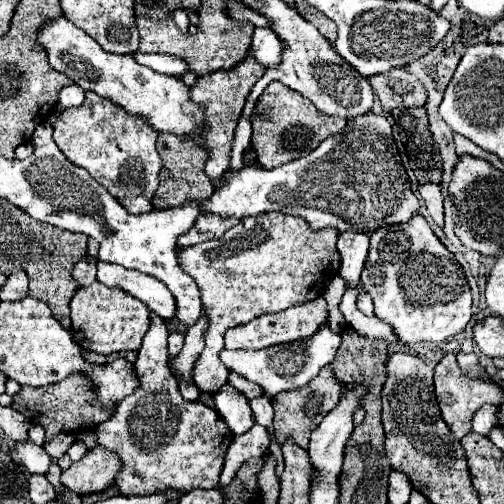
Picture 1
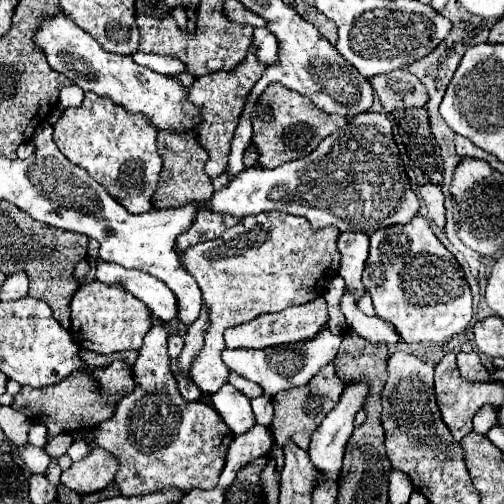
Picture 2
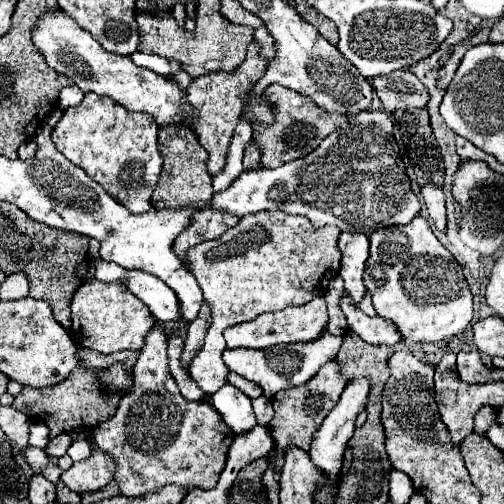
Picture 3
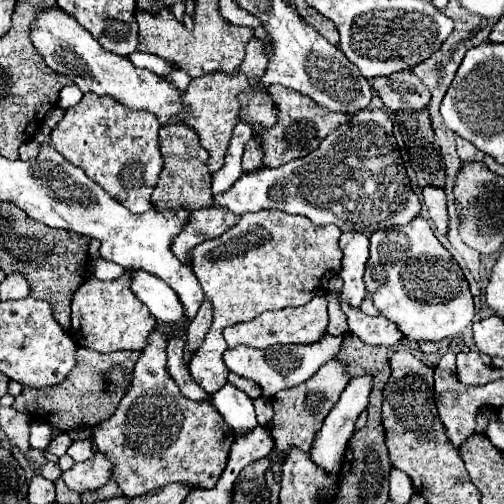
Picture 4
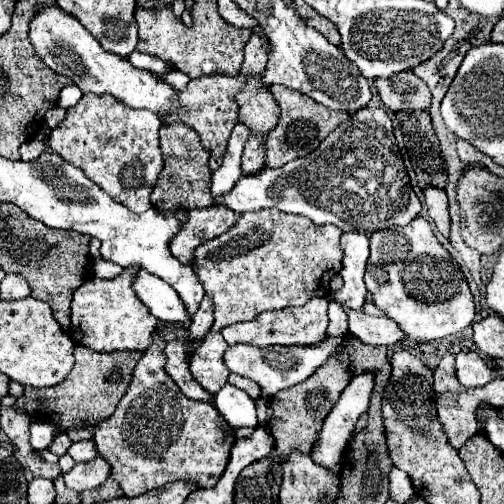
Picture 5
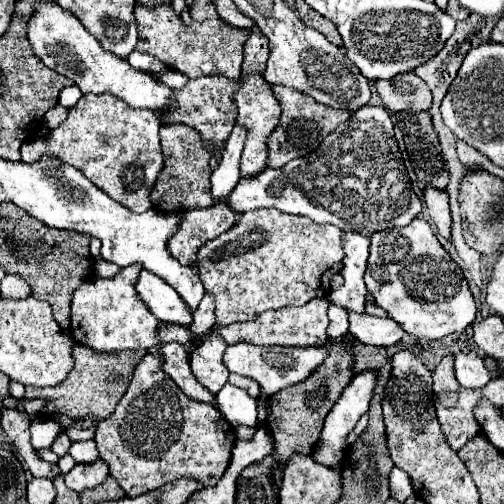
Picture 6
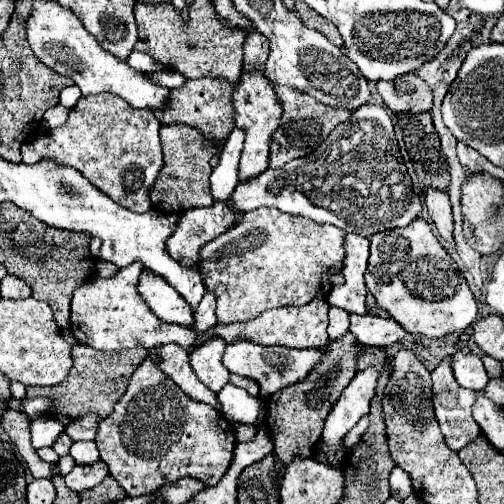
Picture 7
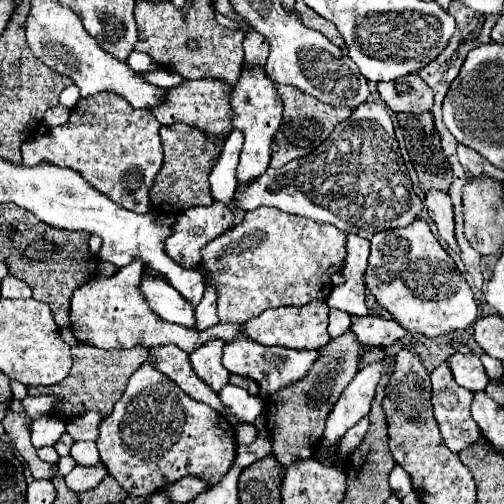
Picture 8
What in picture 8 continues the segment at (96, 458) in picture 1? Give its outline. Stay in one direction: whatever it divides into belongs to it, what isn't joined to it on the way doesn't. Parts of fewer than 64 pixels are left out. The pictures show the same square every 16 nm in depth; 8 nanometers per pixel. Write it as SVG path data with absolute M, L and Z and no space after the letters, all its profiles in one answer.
M98 462L94 466L74 466L74 470L66 476L66 486L74 492L86 492L98 486L106 474L108 468L104 462Z

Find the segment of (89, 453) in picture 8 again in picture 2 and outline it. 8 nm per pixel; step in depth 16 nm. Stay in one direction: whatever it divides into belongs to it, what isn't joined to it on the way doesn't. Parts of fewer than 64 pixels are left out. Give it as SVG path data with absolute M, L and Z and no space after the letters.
M76 440L76 442L68 448L68 456L70 456L72 460L82 460L84 456L88 456L88 452L90 452L90 448L86 446L84 440Z

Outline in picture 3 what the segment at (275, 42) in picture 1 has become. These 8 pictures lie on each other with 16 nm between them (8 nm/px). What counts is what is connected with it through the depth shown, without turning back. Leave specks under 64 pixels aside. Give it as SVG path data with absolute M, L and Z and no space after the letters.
M265 26L254 30L254 42L260 46L260 58L264 58L268 64L272 62L272 56L276 56L276 44Z

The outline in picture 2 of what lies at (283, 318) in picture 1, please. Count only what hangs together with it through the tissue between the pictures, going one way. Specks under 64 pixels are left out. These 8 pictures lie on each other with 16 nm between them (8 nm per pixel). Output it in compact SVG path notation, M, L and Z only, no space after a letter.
M318 296L316 300L310 300L308 304L292 306L276 314L262 314L246 324L234 326L226 330L226 348L244 348L244 350L260 350L276 344L288 344L288 342L300 342L300 340L310 340L320 332L320 328L328 322L328 310L326 310L326 300Z

